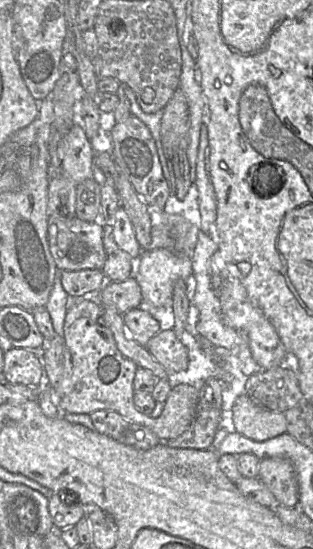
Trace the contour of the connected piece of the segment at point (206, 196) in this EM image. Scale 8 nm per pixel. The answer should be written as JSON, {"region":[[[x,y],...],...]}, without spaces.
{"region":[[[202,124],[196,161],[196,180],[198,206],[201,216],[201,230],[214,240],[214,227],[217,214],[217,201],[213,184],[207,170],[208,129]]]}

